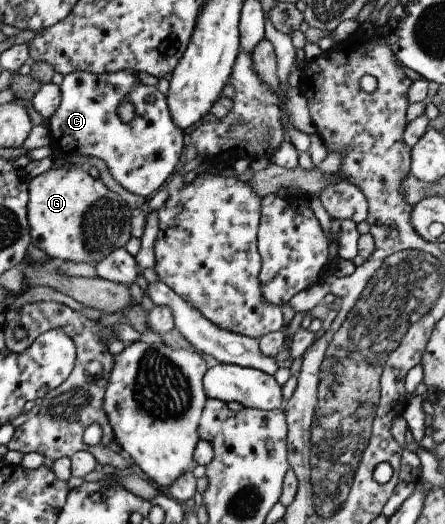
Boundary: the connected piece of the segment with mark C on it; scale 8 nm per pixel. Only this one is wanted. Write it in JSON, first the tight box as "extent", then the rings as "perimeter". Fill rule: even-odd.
{"extent":[45,71,187,199],"perimeter":[[[74,71],[62,75],[59,91],[61,101],[55,113],[45,122],[49,129],[51,151],[57,155],[70,156],[77,161],[89,156],[96,157],[105,163],[109,175],[134,195],[141,195],[149,199],[157,190],[161,189],[175,172],[175,167],[182,161],[187,134],[182,132],[171,121],[171,115],[166,104],[166,95],[161,94],[157,87],[139,83],[131,71],[117,71],[117,73],[92,74],[91,72]],[[123,99],[129,99],[134,107],[134,118],[128,123],[122,123],[117,113],[117,107]]]}

